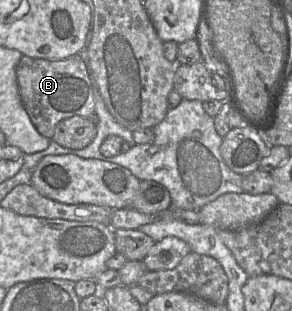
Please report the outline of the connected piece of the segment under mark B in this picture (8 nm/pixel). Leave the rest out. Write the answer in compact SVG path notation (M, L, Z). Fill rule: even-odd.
M79 54L62 60L46 60L23 55L16 67L21 101L37 131L51 139L56 125L72 116L92 117L93 83L88 66Z

